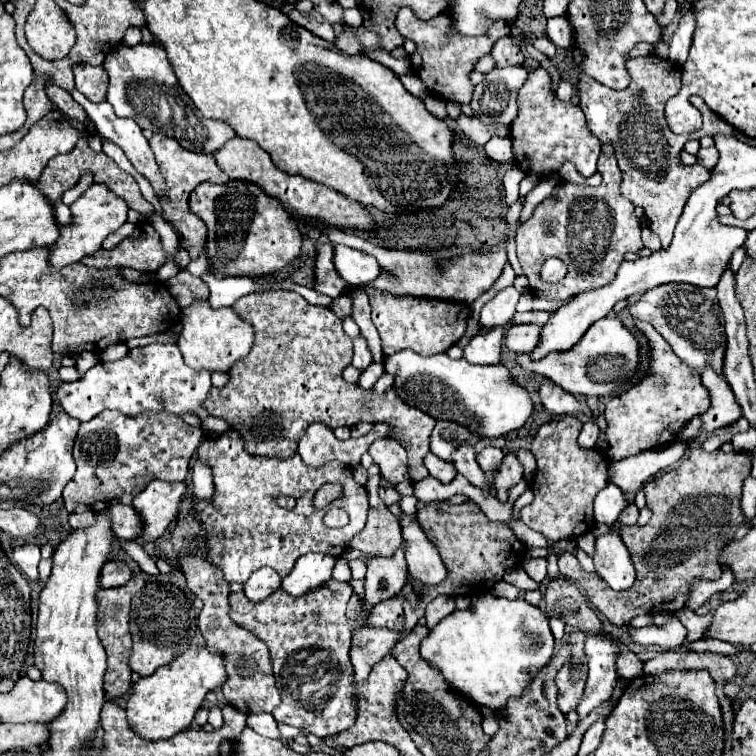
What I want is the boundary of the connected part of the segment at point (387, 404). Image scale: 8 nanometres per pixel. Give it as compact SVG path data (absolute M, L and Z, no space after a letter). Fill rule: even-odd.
M264 291L254 293L238 299L234 305L234 311L252 323L254 327L254 345L242 361L234 363L234 369L230 369L230 379L224 387L210 389L208 401L204 407L210 415L226 419L246 441L246 449L250 453L268 453L276 457L290 457L296 453L298 441L306 427L310 423L324 423L328 429L336 427L352 427L362 421L386 421L394 425L394 439L398 439L404 447L410 447L408 451L408 465L410 475L414 481L426 479L430 473L424 467L424 457L430 453L430 433L436 425L436 421L414 409L408 407L398 399L394 389L388 389L384 395L376 395L374 389L362 389L358 385L346 383L342 379L342 369L350 365L352 361L352 341L342 331L342 319L328 307L310 305L302 295L292 291Z

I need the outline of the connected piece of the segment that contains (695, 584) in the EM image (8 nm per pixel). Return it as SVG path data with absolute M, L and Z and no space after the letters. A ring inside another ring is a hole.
M728 568L722 569L722 577L715 581L694 579L691 582L690 591L688 591L688 597L686 597L686 605L684 605L684 607L696 611L696 609L700 609L710 597L714 597L716 593L728 591L732 585L734 585L734 575L732 575L732 572Z

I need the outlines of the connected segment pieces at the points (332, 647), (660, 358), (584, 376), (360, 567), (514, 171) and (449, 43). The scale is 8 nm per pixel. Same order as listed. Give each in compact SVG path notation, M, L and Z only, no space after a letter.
M334 579L298 599L288 597L282 589L258 603L250 601L244 591L230 593L232 621L258 635L270 649L276 687L282 695L282 703L272 713L278 723L306 727L316 737L338 735L354 725L354 671L350 665L350 623L346 619L350 595L350 583Z
M644 321L634 323L644 331L652 347L650 375L644 377L638 385L624 391L618 397L612 397L606 405L606 421L608 421L608 441L610 441L610 457L626 459L646 449L654 449L666 443L672 443L680 429L696 415L706 413L710 407L710 393L702 385L698 373L694 373L686 363L682 363L672 347L654 331L652 325Z
M600 319L584 333L584 337L566 353L550 353L540 361L530 361L526 355L516 355L516 363L528 371L550 377L556 385L572 395L596 395L610 397L628 379L632 379L640 369L640 343L638 339L624 327L620 319Z
M366 555L364 559L348 561L348 565L350 565L350 569L352 569L352 579L364 579L364 575L366 575L366 563L368 563L368 559L372 559L372 557L376 557L376 555Z
M513 165L512 169L507 171L504 175L503 186L505 191L505 201L508 206L519 198L519 184L524 177L524 171L519 169L517 165Z
M402 7L398 11L396 17L396 29L400 31L400 35L404 39L412 39L416 43L416 53L410 55L412 61L412 69L414 73L426 83L428 91L432 91L432 95L444 97L444 99L454 99L458 103L468 103L472 99L472 91L474 85L468 81L468 75L474 69L474 63L490 53L492 45L510 35L510 25L506 21L494 21L490 25L490 29L486 31L486 35L478 35L478 37L460 37L460 33L454 33L454 21L450 21L448 13L442 13L430 21L418 21L418 17L414 17L412 9Z

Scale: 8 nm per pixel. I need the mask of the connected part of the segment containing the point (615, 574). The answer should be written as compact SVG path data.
M620 523L612 527L610 533L596 537L596 553L594 553L594 567L596 573L614 589L624 591L636 579L634 565L630 561L630 553L620 537Z

